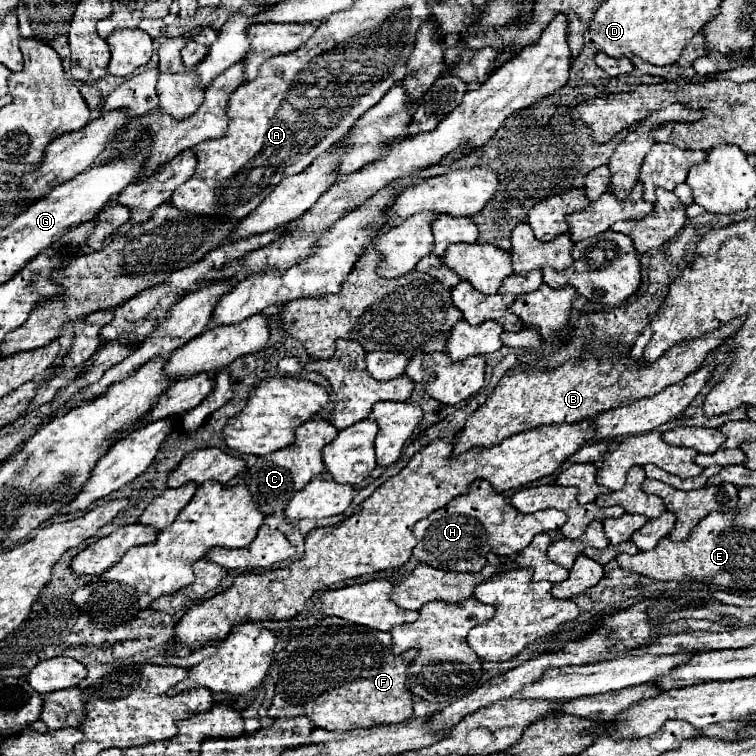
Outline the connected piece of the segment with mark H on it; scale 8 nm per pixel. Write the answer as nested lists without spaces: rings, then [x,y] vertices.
[[[478,479],[478,481],[472,483],[472,489],[466,495],[456,497],[452,503],[448,503],[446,507],[430,513],[426,519],[420,519],[414,525],[414,537],[418,541],[416,547],[414,547],[414,557],[420,563],[432,565],[434,569],[456,571],[456,573],[476,573],[476,571],[480,571],[486,565],[486,555],[488,553],[496,553],[496,555],[520,553],[522,549],[526,549],[526,545],[530,545],[534,535],[562,529],[566,519],[568,519],[566,513],[564,511],[556,511],[556,509],[544,509],[544,511],[536,511],[532,515],[524,515],[518,509],[514,509],[504,499],[504,495],[496,493],[488,481]]]

